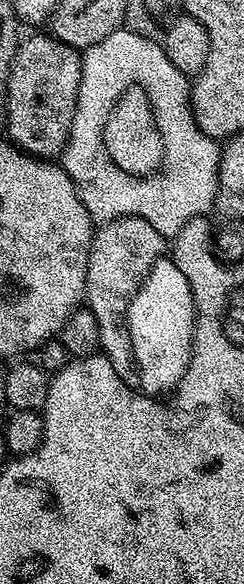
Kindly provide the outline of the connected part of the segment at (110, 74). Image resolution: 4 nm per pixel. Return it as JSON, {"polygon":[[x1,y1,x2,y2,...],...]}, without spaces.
{"polygon":[[120,28,82,55,77,100,155,100,143,82,179,82,184,76,171,65,156,39]]}

